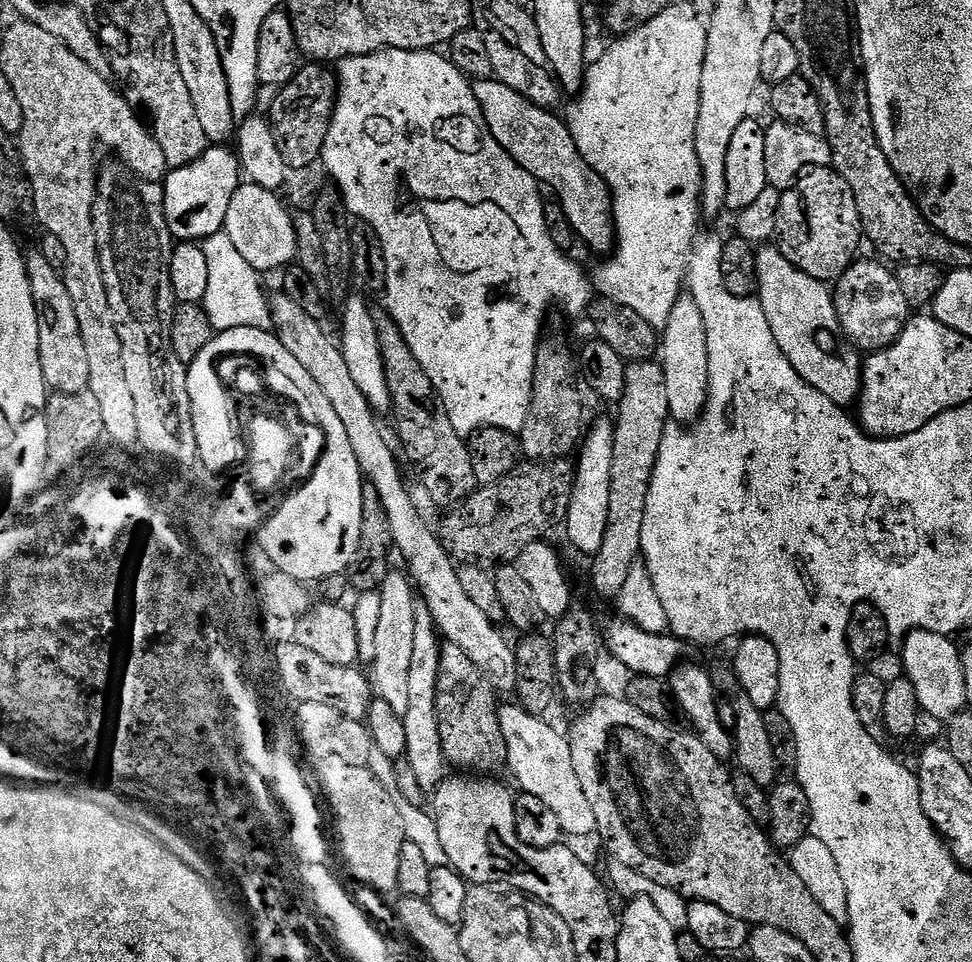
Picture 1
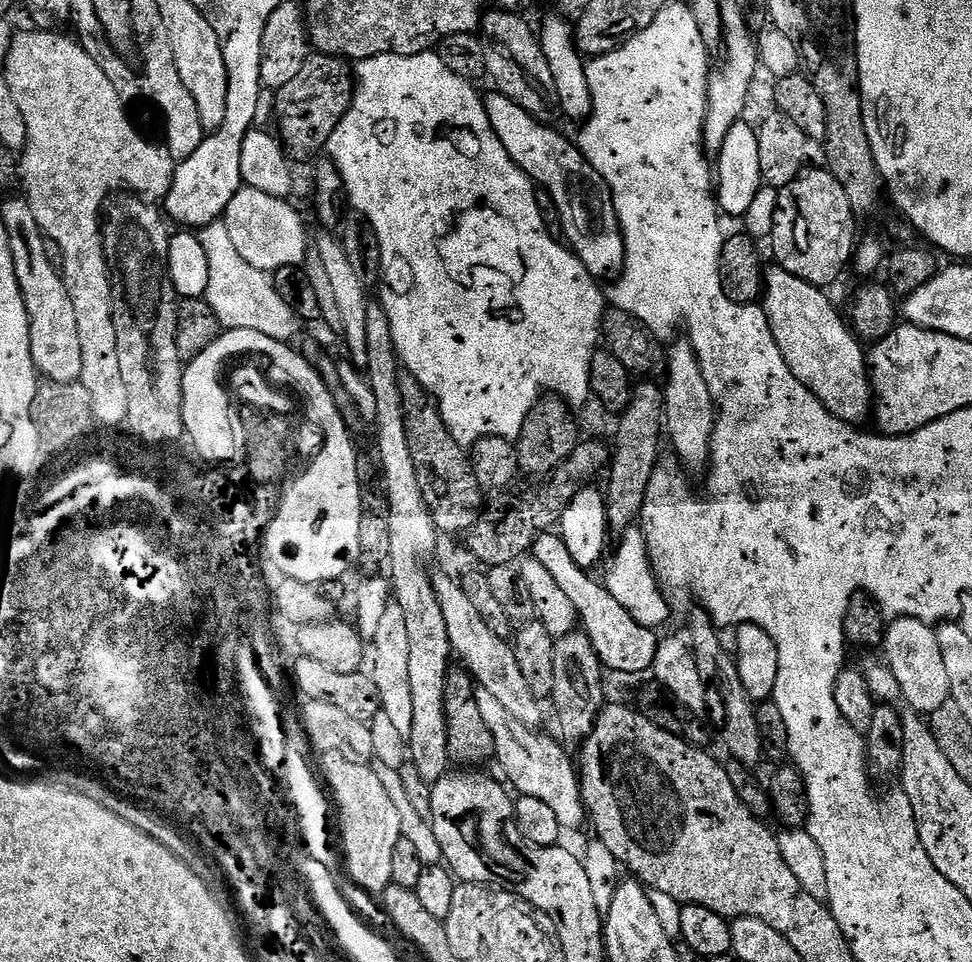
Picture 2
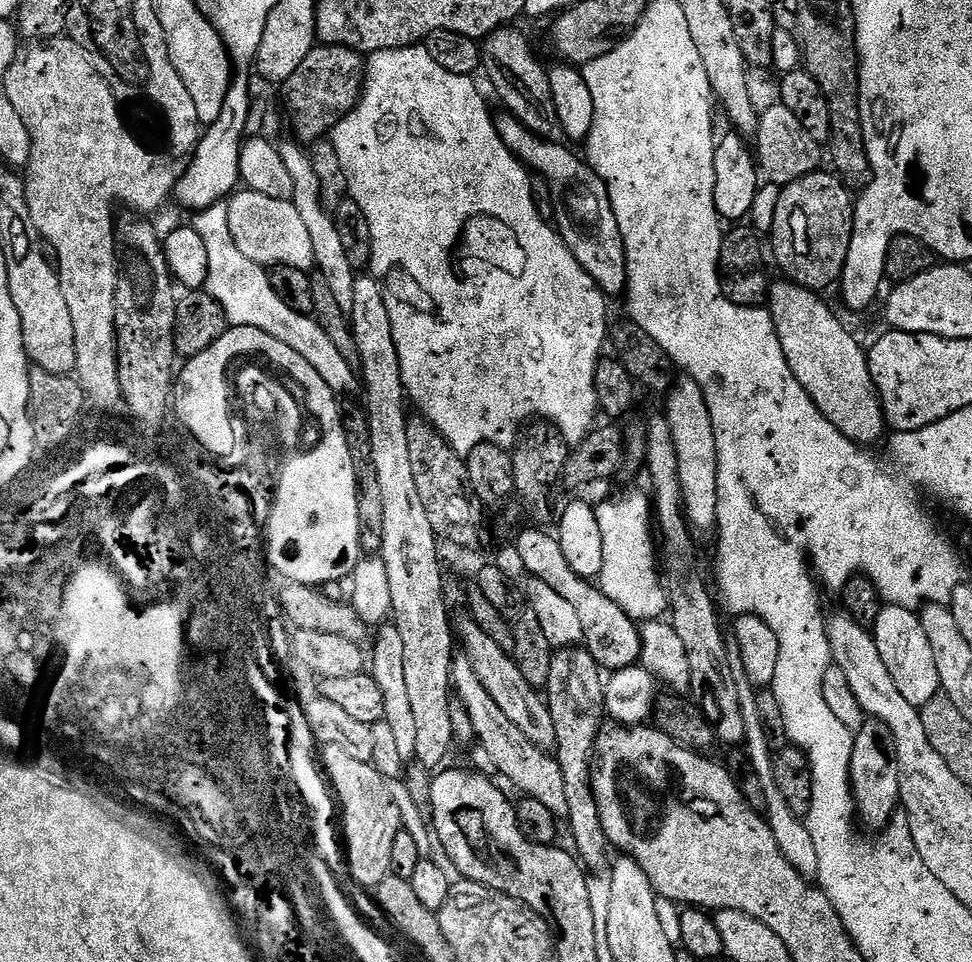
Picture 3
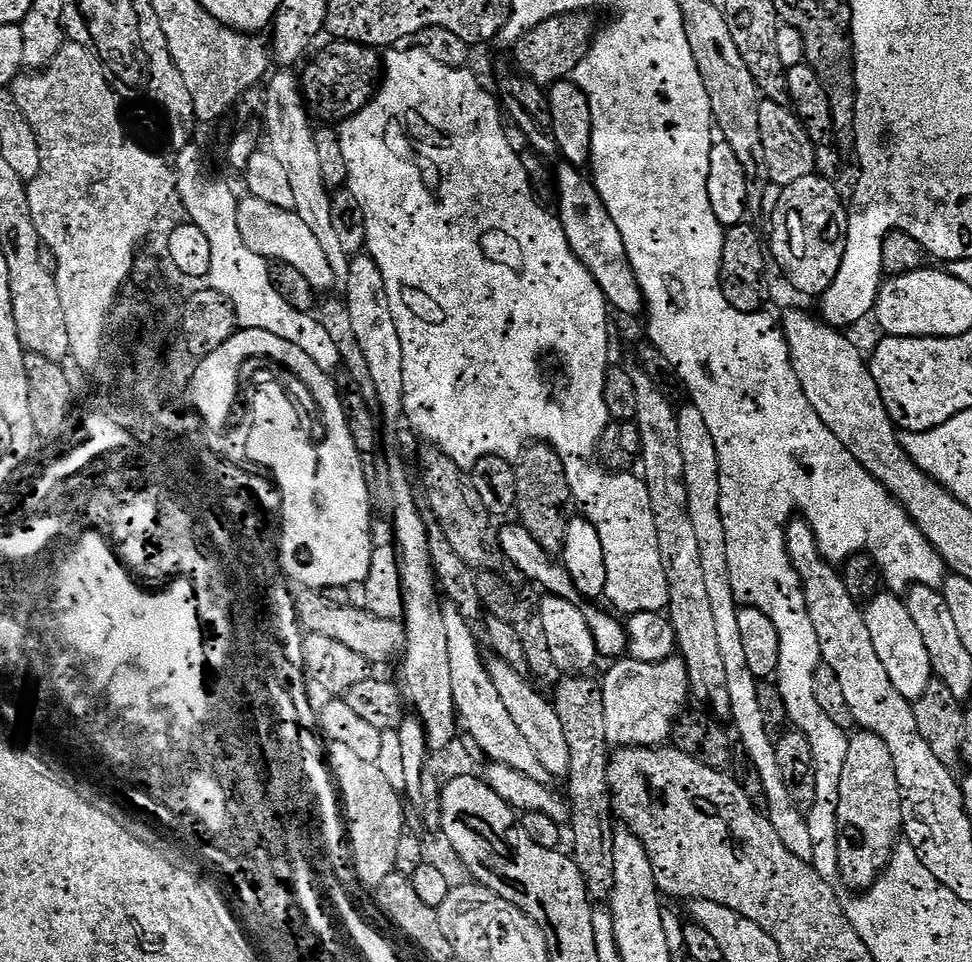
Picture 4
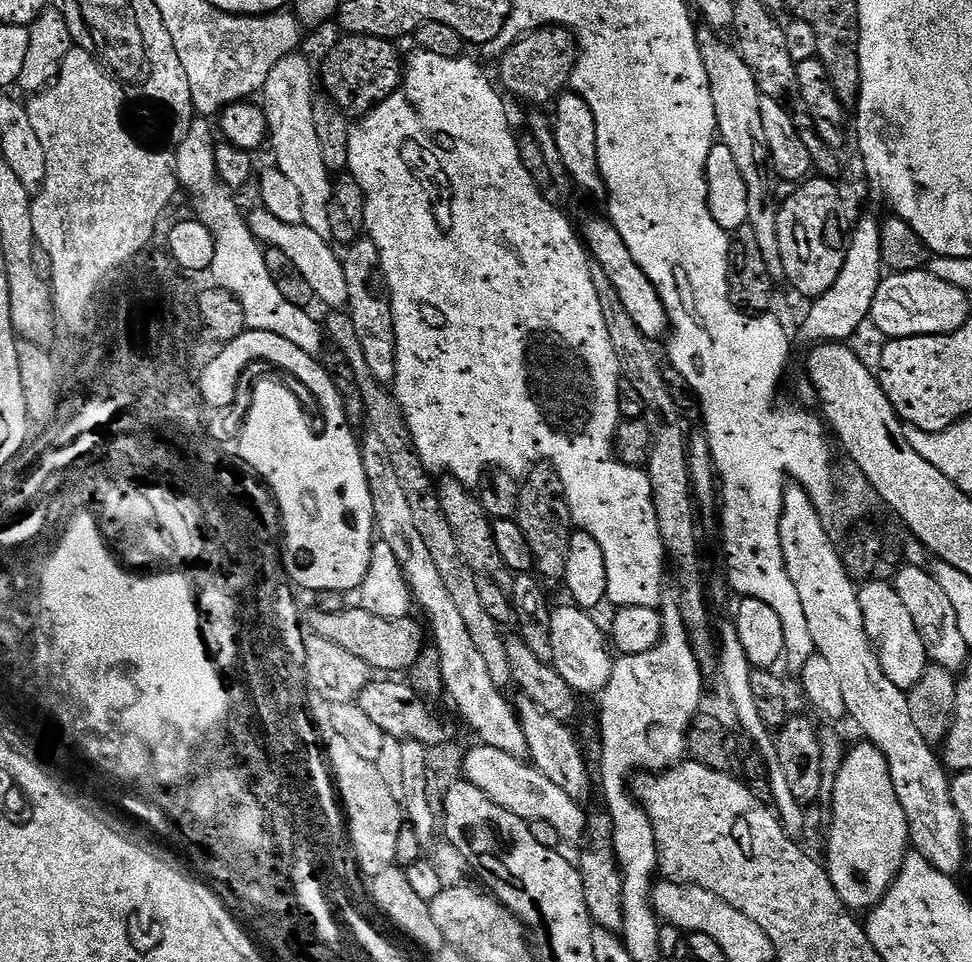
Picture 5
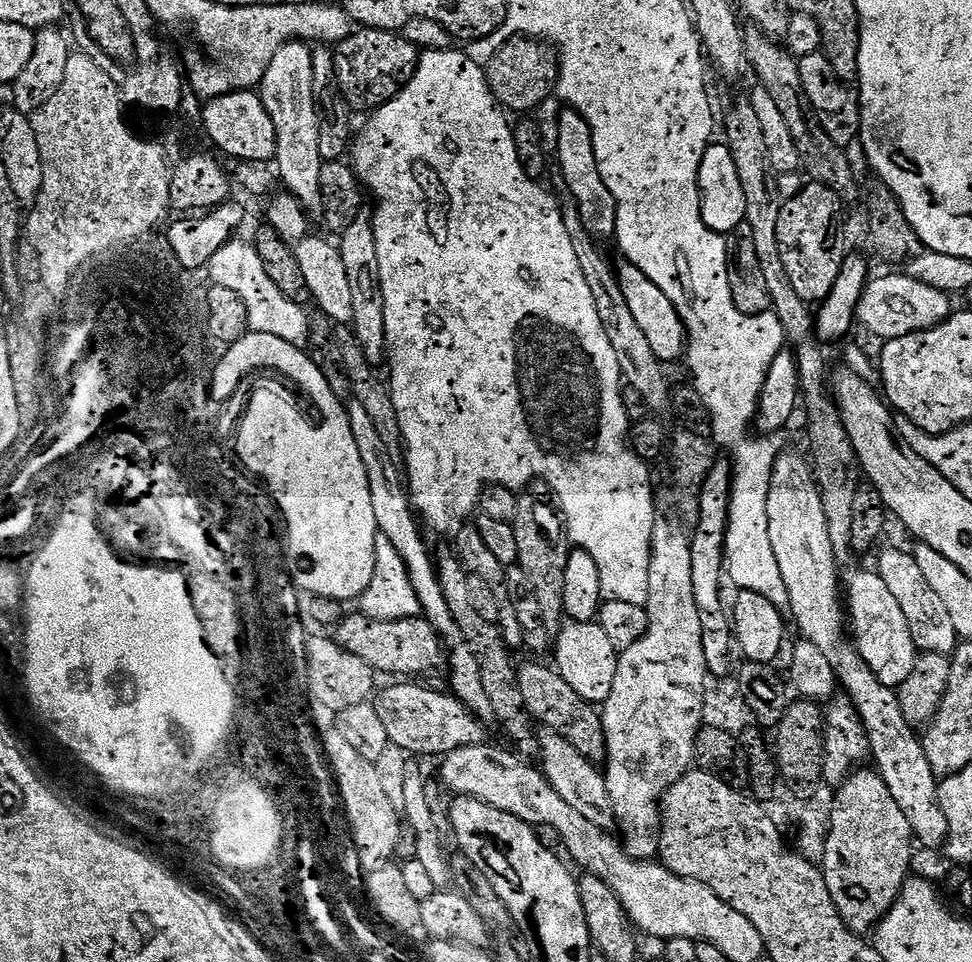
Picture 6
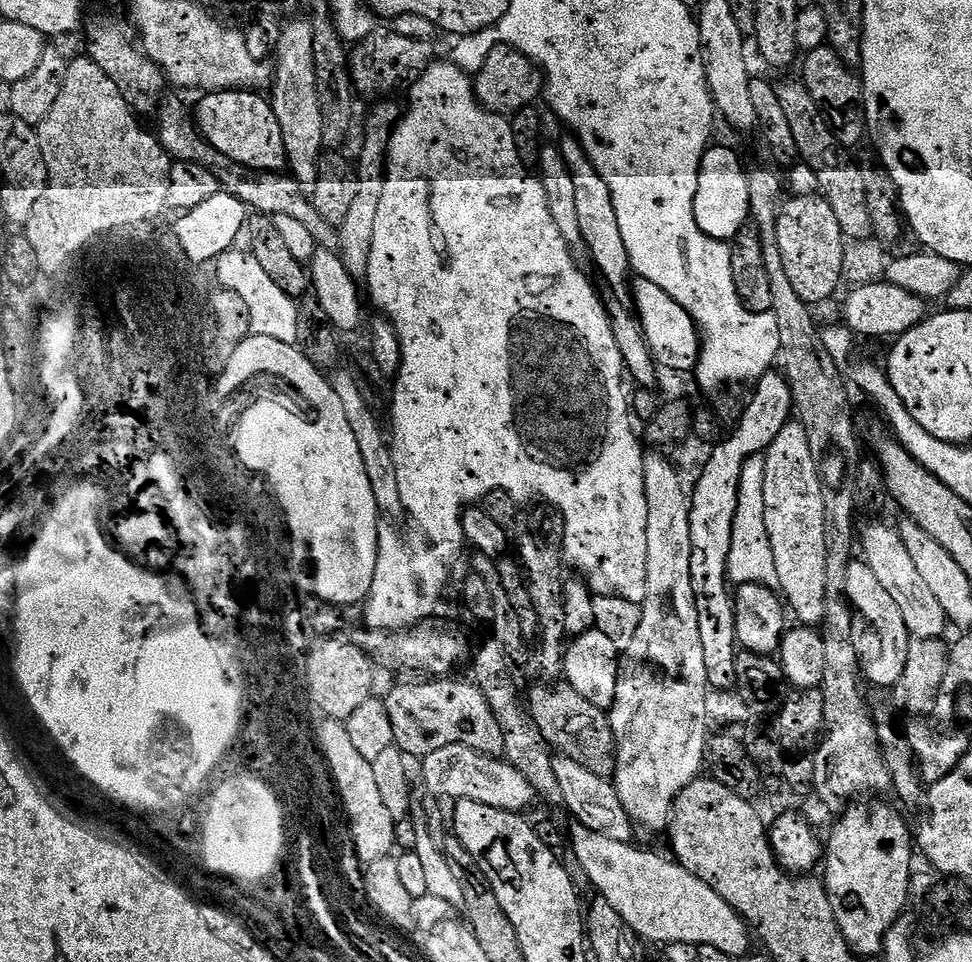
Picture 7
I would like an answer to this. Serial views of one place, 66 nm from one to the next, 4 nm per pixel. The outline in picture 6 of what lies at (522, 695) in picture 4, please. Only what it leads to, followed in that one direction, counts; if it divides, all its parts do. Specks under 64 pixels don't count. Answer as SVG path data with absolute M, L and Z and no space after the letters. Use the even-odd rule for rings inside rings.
M544 730L539 733L539 737L538 764L550 786L554 786L558 795L572 809L578 810L578 814L582 814L586 822L594 822L594 826L605 830L615 829L616 815L614 806L610 806L610 790L606 790L603 771L593 761L578 754L578 750L574 750L574 746L570 746L570 742L566 742L566 738L562 738L557 732Z

